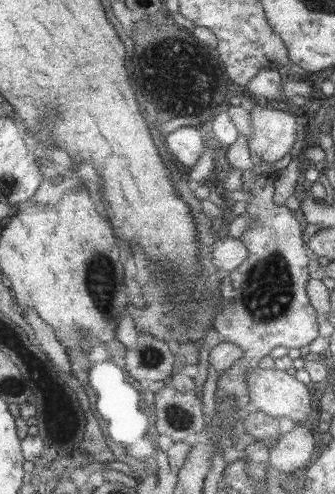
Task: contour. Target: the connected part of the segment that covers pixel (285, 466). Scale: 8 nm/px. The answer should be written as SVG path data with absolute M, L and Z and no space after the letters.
M297 424L276 446L269 448L268 463L281 472L304 471L315 462L319 443L317 435Z

